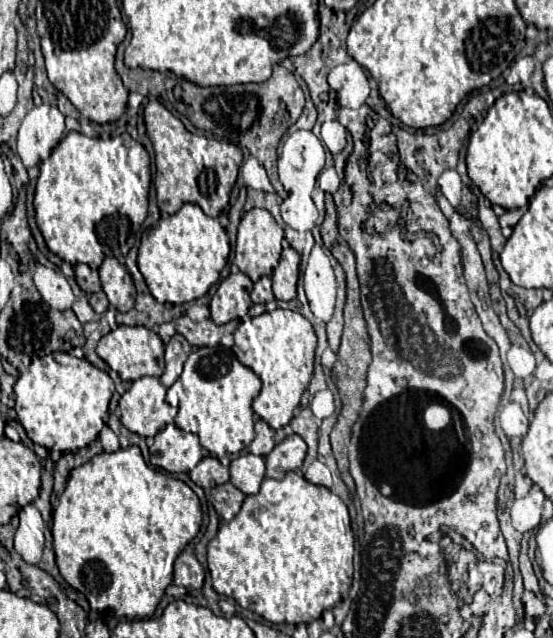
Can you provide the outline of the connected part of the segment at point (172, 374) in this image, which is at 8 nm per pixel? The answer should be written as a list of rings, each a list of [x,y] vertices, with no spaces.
[[[175,334],[171,338],[171,342],[165,346],[165,366],[167,368],[165,368],[165,374],[161,376],[163,386],[169,388],[179,378],[181,368],[185,364],[185,358],[189,356],[189,352],[191,352],[189,342],[185,342],[185,338],[181,334]]]

